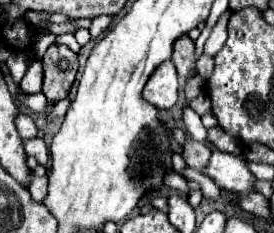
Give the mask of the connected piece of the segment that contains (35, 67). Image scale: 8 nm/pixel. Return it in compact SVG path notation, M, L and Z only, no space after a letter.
M34 60L34 62L28 66L28 72L26 72L26 76L22 78L20 88L22 88L24 94L42 92L42 64L40 64L40 60Z

